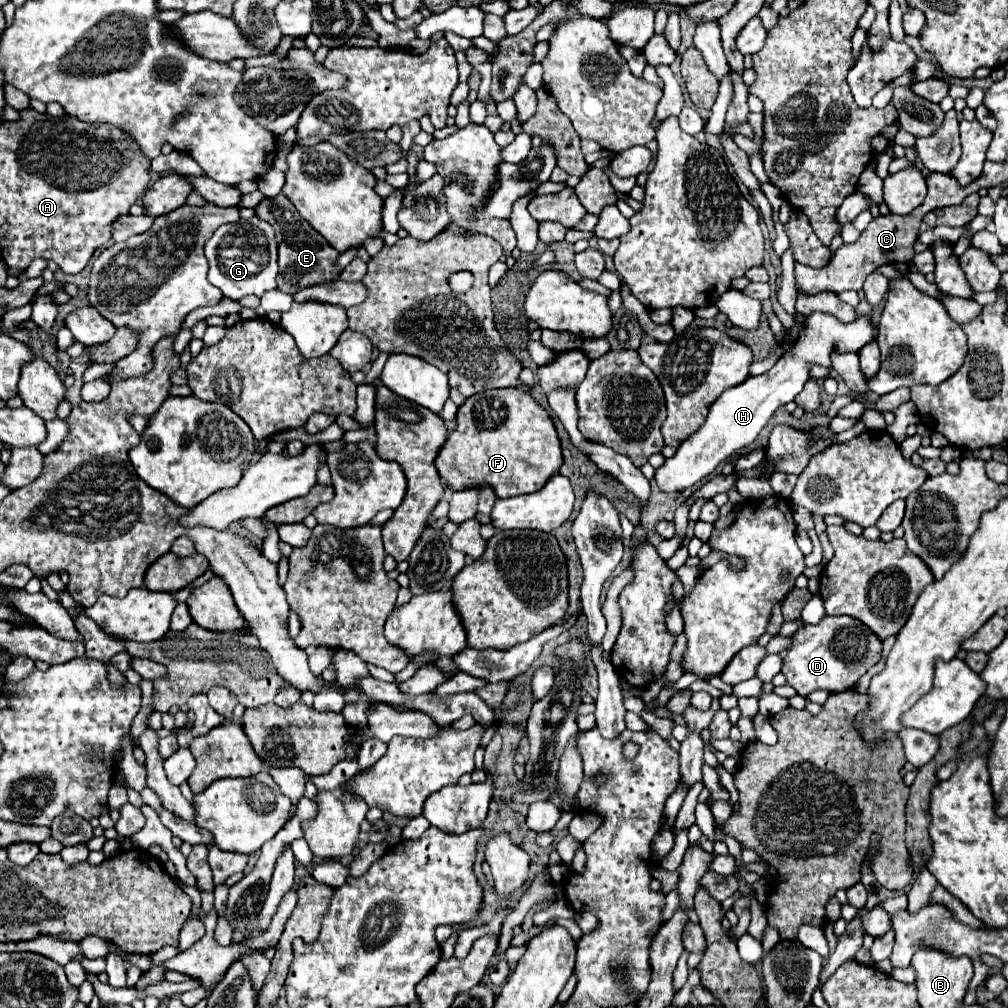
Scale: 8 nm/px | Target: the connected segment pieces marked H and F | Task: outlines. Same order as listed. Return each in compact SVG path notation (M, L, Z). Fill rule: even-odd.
M814 312L804 320L804 332L794 344L790 354L784 354L768 372L760 376L750 376L746 382L724 390L716 402L710 406L710 412L706 416L706 422L688 436L676 450L672 458L664 462L662 468L656 470L654 480L658 488L666 494L672 492L684 492L696 484L700 484L708 474L712 474L726 458L730 458L736 450L750 446L760 430L766 426L770 416L784 404L792 402L796 394L804 388L808 382L808 366L810 364L822 364L830 366L830 350L838 348L840 352L850 350L858 352L864 344L876 338L876 330L868 318L858 318L850 324L842 324L834 316L828 316L824 312Z
M522 388L484 390L480 394L466 398L466 402L458 408L456 428L448 434L448 440L436 456L438 474L450 490L490 486L492 490L496 490L498 498L510 498L540 490L546 484L546 480L558 472L560 466L562 452L554 424L548 412L530 396L530 392Z

